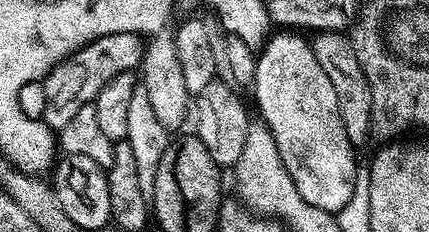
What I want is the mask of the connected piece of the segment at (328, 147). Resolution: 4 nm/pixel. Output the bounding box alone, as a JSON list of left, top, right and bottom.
[253,33,357,215]

